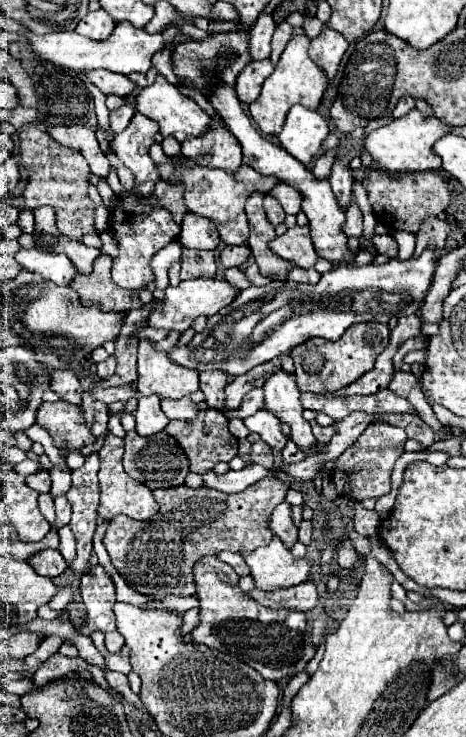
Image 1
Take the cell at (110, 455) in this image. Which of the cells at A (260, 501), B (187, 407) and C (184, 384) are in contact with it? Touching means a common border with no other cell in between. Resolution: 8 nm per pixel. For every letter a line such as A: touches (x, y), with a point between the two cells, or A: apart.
A: touches (138, 519)
B: apart
C: apart

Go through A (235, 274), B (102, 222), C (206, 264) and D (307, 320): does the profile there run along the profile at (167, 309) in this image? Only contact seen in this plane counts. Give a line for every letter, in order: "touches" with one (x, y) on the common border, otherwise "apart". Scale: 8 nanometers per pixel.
A: touches (229, 283)
B: apart
C: touches (199, 277)
D: touches (225, 306)

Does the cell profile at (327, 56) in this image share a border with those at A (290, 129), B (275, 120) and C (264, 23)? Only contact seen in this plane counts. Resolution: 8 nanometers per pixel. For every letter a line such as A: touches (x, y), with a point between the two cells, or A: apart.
A: apart
B: touches (317, 63)
C: apart

